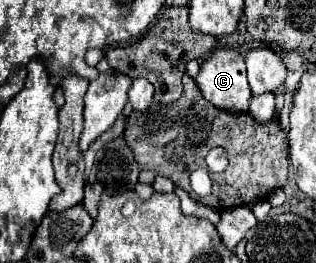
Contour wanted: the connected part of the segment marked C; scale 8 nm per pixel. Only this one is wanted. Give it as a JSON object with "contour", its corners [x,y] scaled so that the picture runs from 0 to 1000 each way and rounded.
{"contour":[[[687,186],[661,209],[661,224],[636,247],[630,293],[617,300],[617,316],[630,323],[642,369],[674,392],[687,414],[718,422],[718,430],[782,430],[788,422],[788,392],[794,392],[794,338],[782,316],[782,270],[775,270],[775,240],[769,217],[737,194],[737,186]]]}

